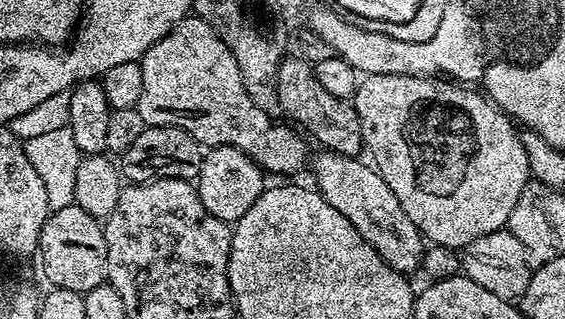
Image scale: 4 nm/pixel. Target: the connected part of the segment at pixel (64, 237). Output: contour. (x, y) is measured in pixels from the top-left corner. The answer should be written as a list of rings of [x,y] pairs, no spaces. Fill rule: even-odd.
[[[74,205],[52,211],[41,229],[37,259],[43,262],[43,275],[51,287],[82,293],[101,285],[107,278],[107,250],[102,222]]]

